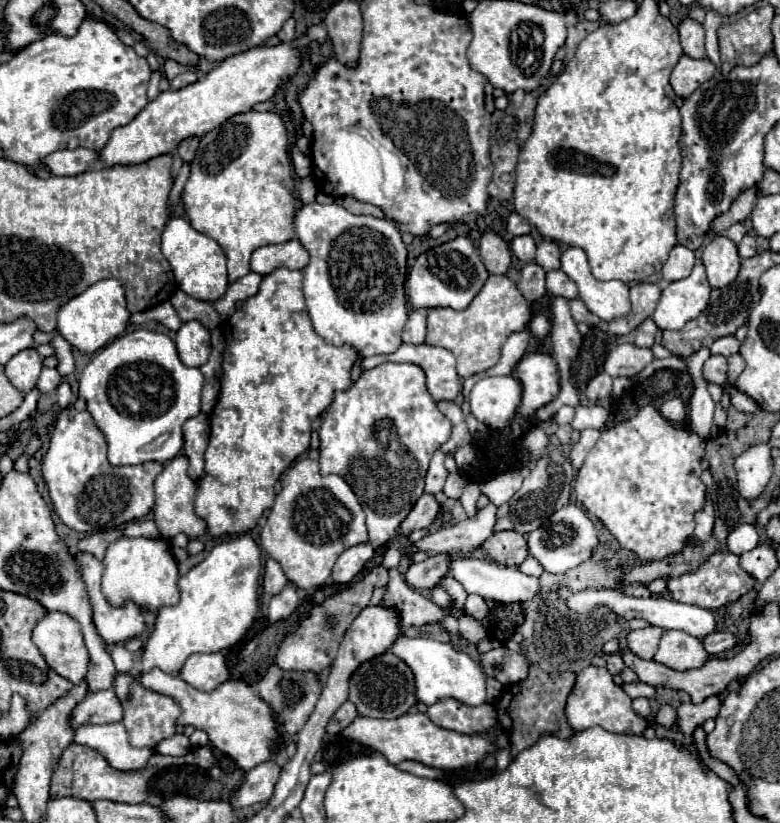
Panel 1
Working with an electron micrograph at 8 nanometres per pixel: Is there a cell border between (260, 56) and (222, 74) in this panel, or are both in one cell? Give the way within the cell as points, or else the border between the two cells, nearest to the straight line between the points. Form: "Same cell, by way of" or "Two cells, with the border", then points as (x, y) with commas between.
Same cell, by way of (240, 69)

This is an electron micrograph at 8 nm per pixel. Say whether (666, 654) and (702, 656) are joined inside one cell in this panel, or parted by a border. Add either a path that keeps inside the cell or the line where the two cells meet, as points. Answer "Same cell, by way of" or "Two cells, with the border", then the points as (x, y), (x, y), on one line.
Same cell, by way of (684, 654)

